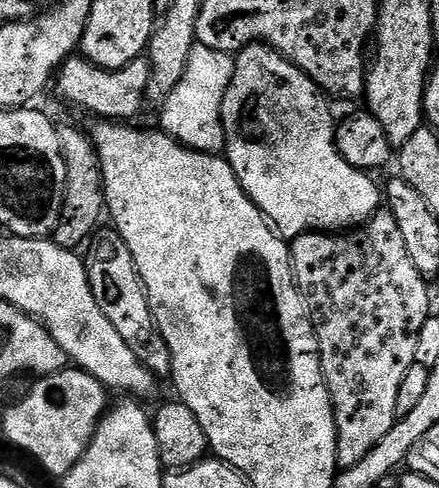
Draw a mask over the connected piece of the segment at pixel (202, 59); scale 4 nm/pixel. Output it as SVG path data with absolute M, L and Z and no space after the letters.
M196 43L189 53L189 65L185 65L181 81L177 81L177 89L173 89L169 97L162 100L162 130L189 150L204 151L210 155L222 152L227 142L223 132L221 105L225 101L229 81L233 81L234 72L235 61L232 56Z

